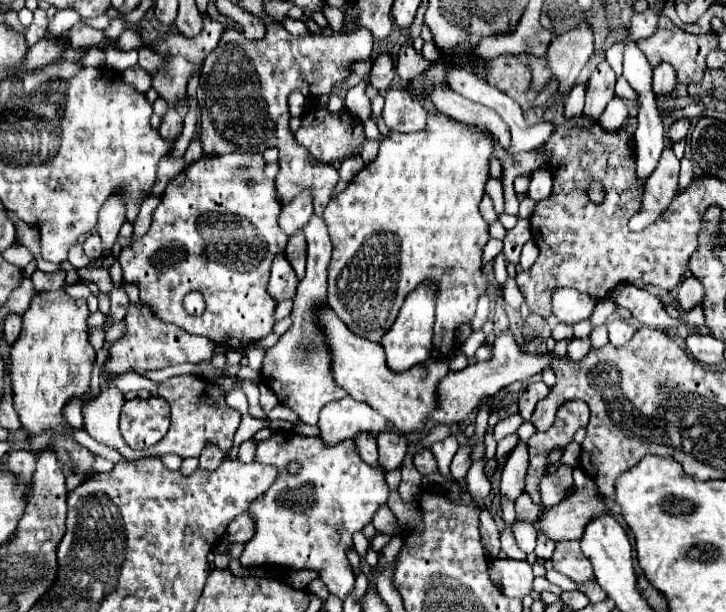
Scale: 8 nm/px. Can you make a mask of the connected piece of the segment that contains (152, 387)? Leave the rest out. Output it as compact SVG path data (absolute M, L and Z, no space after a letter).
M128 372L128 374L124 374L124 376L120 376L118 380L114 380L112 382L106 382L99 388L100 392L103 392L110 385L118 386L122 392L132 392L132 390L148 390L148 392L152 392L152 394L156 394L156 382L152 382L152 380L146 380L146 378L142 378L140 374L136 374L136 372Z

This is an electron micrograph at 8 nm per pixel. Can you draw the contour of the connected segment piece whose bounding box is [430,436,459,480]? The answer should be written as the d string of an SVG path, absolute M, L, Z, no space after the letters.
M449 436L446 439L435 442L430 446L430 449L437 460L438 470L446 479L453 479L450 471L450 465L458 448L459 445L455 436Z

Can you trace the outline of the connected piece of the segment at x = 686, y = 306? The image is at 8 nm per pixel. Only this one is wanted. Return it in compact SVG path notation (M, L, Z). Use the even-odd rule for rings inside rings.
M694 276L686 278L680 284L680 288L678 288L678 306L680 306L680 310L682 312L690 312L692 308L700 306L702 302L704 302L704 288L702 288L702 284Z

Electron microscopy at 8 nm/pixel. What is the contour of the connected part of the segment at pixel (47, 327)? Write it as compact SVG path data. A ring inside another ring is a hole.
M62 288L56 292L38 292L32 298L30 308L24 312L24 328L18 336L18 340L10 346L10 380L12 380L12 396L14 396L14 410L22 422L22 428L26 430L28 438L34 438L42 432L52 432L48 450L56 452L58 460L62 464L70 464L70 472L74 474L86 474L92 478L90 470L94 466L94 454L80 446L72 434L70 424L64 418L64 408L72 398L82 396L90 386L92 368L96 362L96 350L88 342L88 306L86 300L72 300Z

